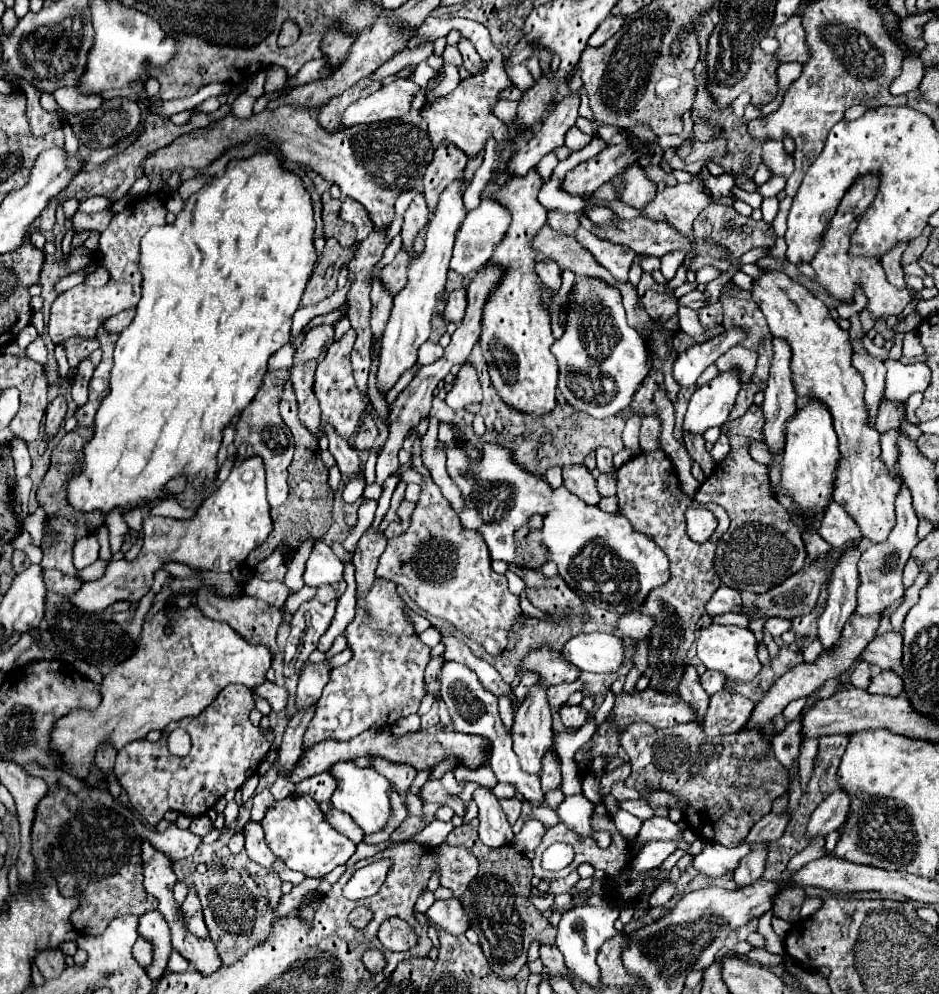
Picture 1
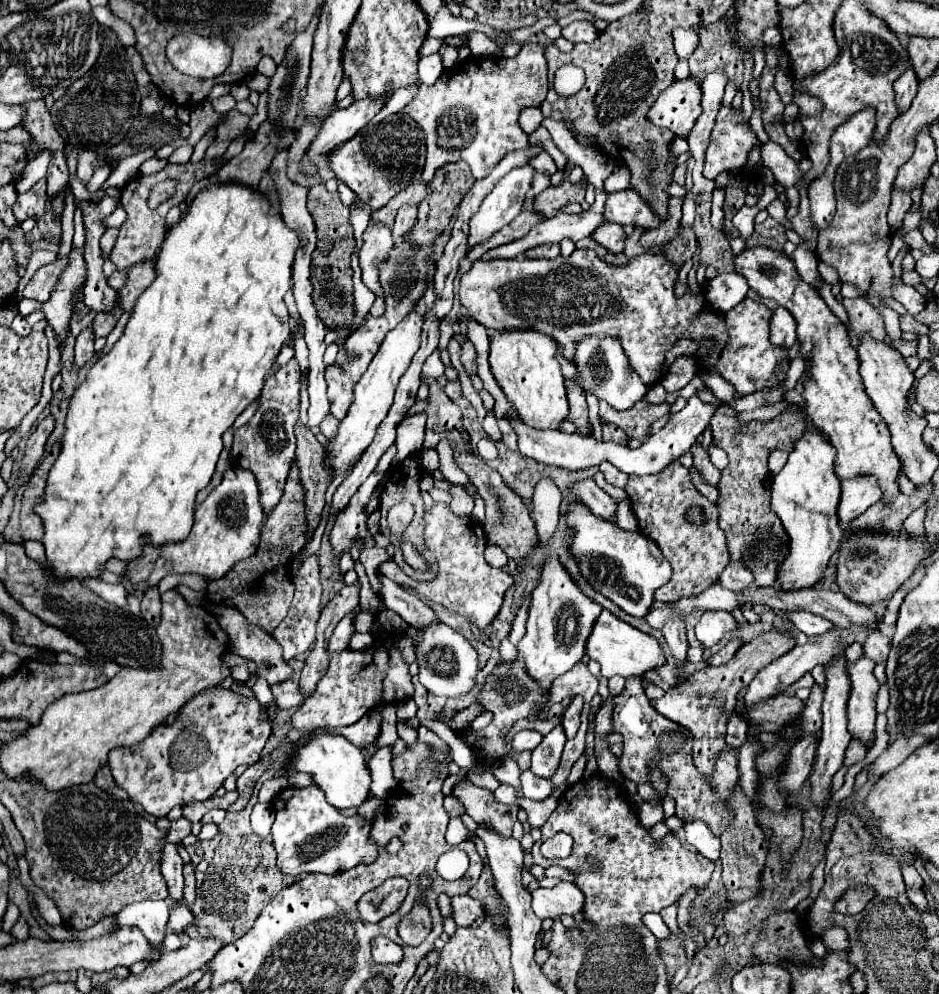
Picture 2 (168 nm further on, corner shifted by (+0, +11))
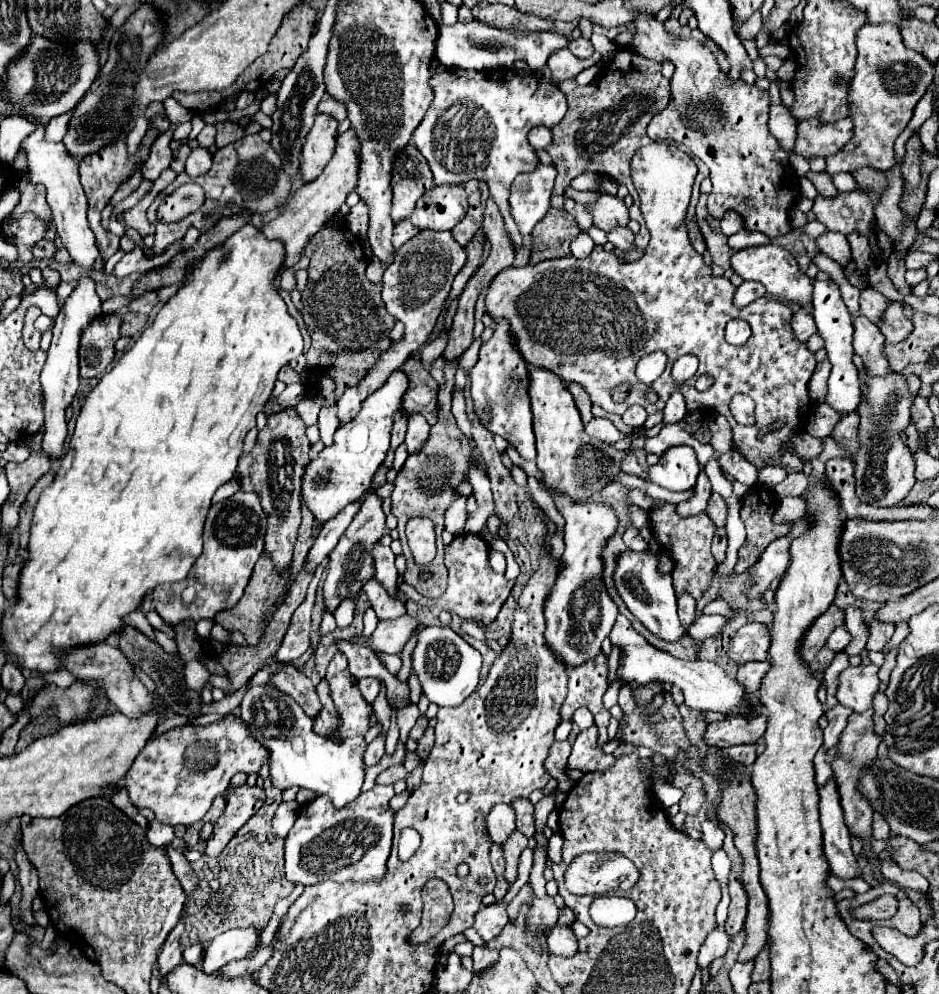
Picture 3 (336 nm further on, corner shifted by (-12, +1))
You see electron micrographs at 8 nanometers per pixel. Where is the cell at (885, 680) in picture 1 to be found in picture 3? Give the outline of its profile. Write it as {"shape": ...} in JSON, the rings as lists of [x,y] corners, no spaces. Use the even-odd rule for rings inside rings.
{"shape":[[[872,620],[870,622],[870,632],[872,632],[872,636],[868,636],[866,650],[868,652],[884,652],[888,642],[890,642],[890,638],[892,638],[892,634],[894,634],[894,626]]]}

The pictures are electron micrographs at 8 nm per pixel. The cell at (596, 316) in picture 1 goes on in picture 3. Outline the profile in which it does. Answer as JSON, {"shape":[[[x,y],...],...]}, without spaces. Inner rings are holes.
{"shape":[[[630,406],[626,412],[624,412],[624,422],[628,426],[642,426],[646,422],[646,410],[642,406]]]}

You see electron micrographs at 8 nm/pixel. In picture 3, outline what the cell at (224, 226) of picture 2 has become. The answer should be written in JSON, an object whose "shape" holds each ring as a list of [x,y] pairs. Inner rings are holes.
{"shape":[[[252,224],[242,226],[230,238],[226,238],[218,248],[210,250],[202,260],[194,260],[188,266],[178,292],[162,306],[154,322],[148,328],[144,328],[136,344],[114,364],[114,368],[108,374],[102,376],[98,386],[92,388],[92,392],[88,394],[78,414],[76,430],[70,440],[70,450],[60,460],[60,468],[56,472],[54,482],[42,492],[34,508],[34,520],[32,520],[30,544],[28,544],[30,560],[22,568],[22,584],[18,590],[20,600],[12,610],[4,612],[4,620],[2,620],[2,636],[6,642],[6,654],[10,656],[10,660],[20,662],[30,670],[54,672],[62,668],[58,660],[60,650],[72,648],[76,644],[90,644],[90,642],[104,640],[110,632],[122,626],[124,616],[128,616],[132,610],[140,606],[148,590],[164,582],[180,582],[182,578],[186,578],[190,566],[202,554],[202,526],[216,488],[234,476],[238,458],[242,454],[242,440],[246,432],[256,426],[256,414],[262,412],[264,404],[268,402],[276,384],[278,370],[302,352],[302,336],[298,332],[296,320],[288,314],[288,306],[282,300],[276,286],[278,270],[284,264],[284,254],[286,250],[280,240],[268,240],[262,234],[262,230],[258,230]],[[246,416],[248,416],[248,428],[246,424],[242,424]]]}

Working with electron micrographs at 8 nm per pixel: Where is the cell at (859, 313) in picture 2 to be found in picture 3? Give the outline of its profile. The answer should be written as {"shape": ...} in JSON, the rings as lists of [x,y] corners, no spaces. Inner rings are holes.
{"shape":[[[864,288],[860,294],[860,314],[866,316],[870,322],[878,324],[888,308],[888,300],[886,296],[882,296],[880,292],[876,292],[874,288]]]}

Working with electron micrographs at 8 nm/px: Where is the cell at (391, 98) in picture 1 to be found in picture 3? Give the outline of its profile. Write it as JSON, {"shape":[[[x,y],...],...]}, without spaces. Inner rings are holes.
{"shape":[[[352,128],[346,130],[344,134],[340,134],[336,152],[334,152],[332,160],[326,164],[326,168],[322,170],[322,174],[314,182],[306,182],[298,190],[294,190],[290,194],[288,202],[282,206],[282,214],[262,228],[268,238],[284,242],[284,246],[286,246],[284,266],[294,266],[300,260],[308,238],[312,234],[316,234],[324,226],[324,222],[338,212],[338,208],[344,204],[348,192],[352,192],[356,188],[358,170],[360,170],[360,150],[362,150],[362,146]]]}

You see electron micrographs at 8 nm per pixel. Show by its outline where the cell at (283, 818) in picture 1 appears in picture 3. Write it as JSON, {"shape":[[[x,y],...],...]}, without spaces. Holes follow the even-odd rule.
{"shape":[[[376,784],[346,810],[334,810],[330,800],[322,796],[304,804],[286,836],[286,880],[304,886],[324,880],[338,884],[380,882],[386,876],[392,846],[394,810],[388,806],[392,796],[392,786]]]}

